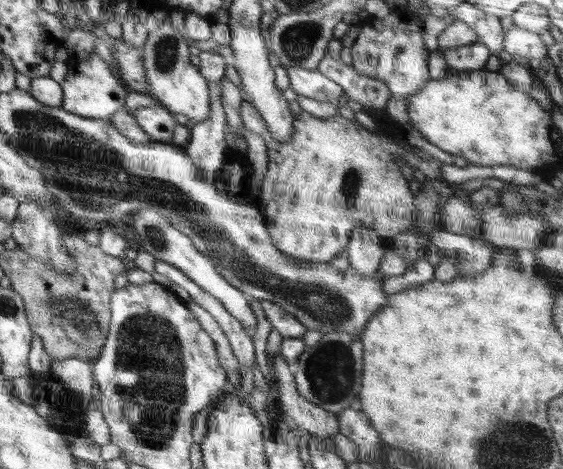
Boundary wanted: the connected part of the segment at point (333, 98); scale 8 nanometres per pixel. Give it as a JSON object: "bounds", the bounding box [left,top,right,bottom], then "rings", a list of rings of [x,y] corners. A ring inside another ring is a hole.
{"bounds":[287,67,345,104],"rings":[[[287,67],[289,87],[298,96],[304,96],[321,102],[337,104],[340,95],[345,93],[335,81],[322,75],[317,69],[309,70],[297,67]]]}

